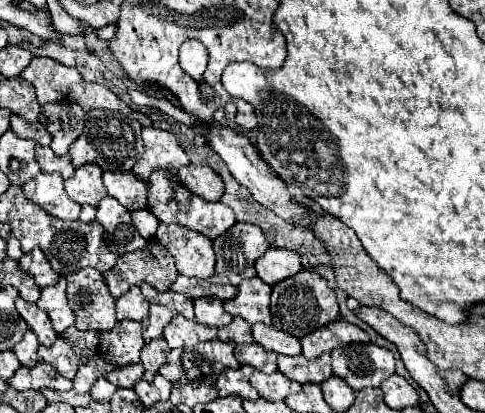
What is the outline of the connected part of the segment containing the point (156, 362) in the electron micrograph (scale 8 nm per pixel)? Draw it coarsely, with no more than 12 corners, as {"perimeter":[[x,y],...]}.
{"perimeter":[[153,339],[143,347],[141,363],[145,381],[153,381],[167,361],[169,345]]}

